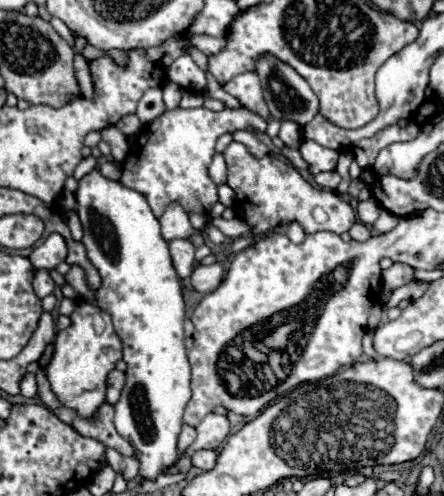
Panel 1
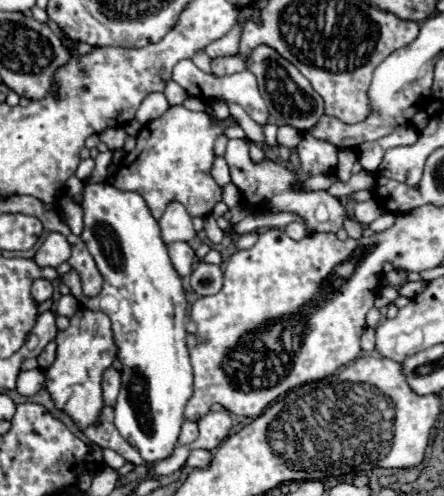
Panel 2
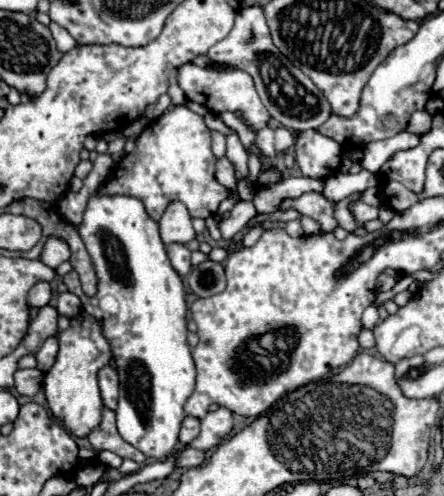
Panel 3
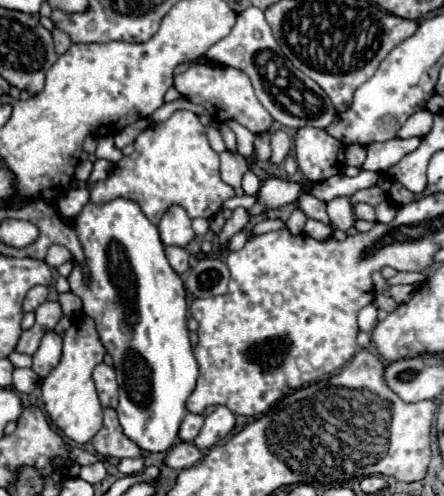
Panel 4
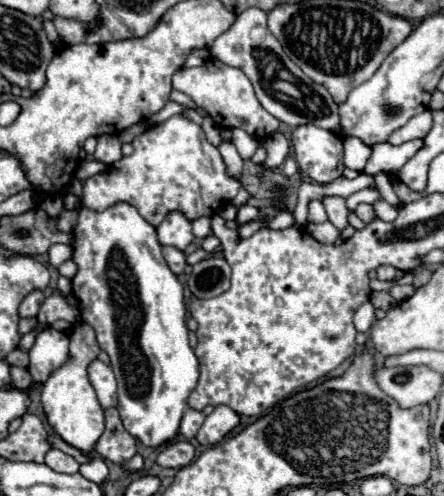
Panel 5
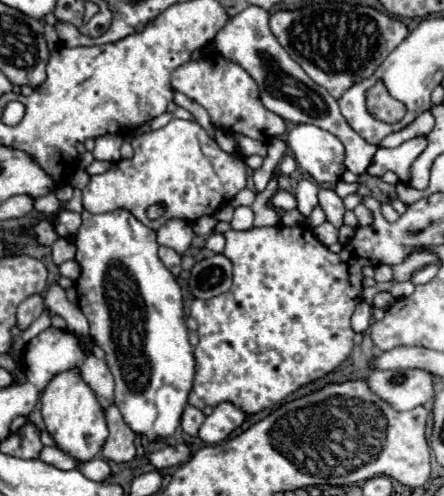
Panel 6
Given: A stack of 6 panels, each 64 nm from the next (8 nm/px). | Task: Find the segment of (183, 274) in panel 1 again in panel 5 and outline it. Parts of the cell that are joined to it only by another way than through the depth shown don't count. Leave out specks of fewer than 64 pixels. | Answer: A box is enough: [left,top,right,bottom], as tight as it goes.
[162,246,186,274]

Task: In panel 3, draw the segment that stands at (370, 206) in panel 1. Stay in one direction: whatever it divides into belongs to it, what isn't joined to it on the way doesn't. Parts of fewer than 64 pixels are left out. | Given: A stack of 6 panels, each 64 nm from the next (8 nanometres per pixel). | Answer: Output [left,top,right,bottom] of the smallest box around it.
[352,202,378,224]

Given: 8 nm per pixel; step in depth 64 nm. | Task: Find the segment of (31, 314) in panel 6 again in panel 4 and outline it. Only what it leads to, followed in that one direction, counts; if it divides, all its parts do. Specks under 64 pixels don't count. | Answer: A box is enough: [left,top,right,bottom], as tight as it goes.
[22,286,48,312]

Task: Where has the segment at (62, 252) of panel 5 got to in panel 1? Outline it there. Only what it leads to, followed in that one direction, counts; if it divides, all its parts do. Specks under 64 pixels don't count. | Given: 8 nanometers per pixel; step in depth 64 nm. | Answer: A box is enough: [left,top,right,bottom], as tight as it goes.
[30,234,68,270]

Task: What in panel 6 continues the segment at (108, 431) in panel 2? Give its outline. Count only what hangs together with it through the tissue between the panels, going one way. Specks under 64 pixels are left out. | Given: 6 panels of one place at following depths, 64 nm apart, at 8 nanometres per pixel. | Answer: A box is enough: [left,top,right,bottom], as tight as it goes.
[104,406,136,462]

